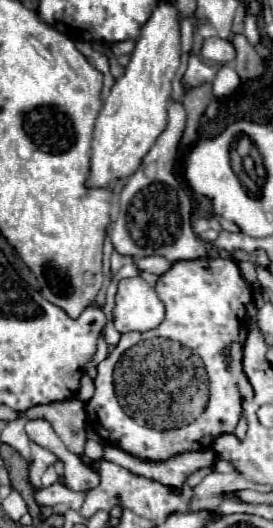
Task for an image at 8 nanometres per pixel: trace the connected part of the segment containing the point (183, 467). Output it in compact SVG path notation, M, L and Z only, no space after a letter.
M102 444L102 448L104 448L104 460L118 464L118 466L130 470L132 474L152 478L152 480L168 486L174 494L180 494L182 482L186 482L186 478L192 472L214 464L212 450L184 452L184 454L178 454L174 458L166 460L166 462L148 462L148 460L140 460L140 458L112 446L112 444Z

